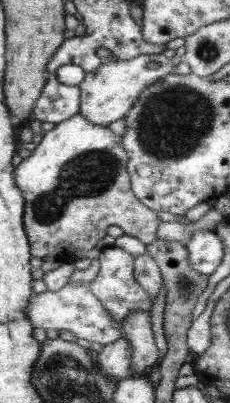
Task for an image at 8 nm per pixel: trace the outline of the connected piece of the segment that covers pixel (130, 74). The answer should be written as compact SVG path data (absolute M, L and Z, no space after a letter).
M162 53L145 54L131 60L105 60L97 71L86 73L80 84L82 88L82 112L91 124L108 126L116 120L129 115L135 103L141 99L143 92L152 84L158 83L165 76L173 73L177 65Z

